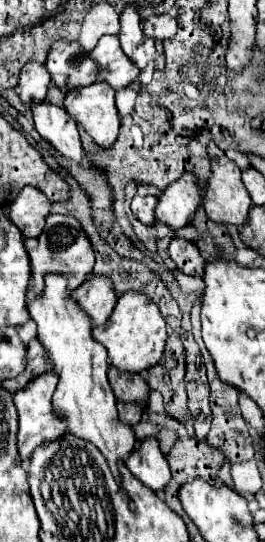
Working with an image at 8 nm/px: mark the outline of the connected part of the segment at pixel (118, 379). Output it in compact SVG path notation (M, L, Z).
M108 367L110 387L120 401L136 401L146 407L148 385L140 375L128 375L128 371L116 371L116 367Z

